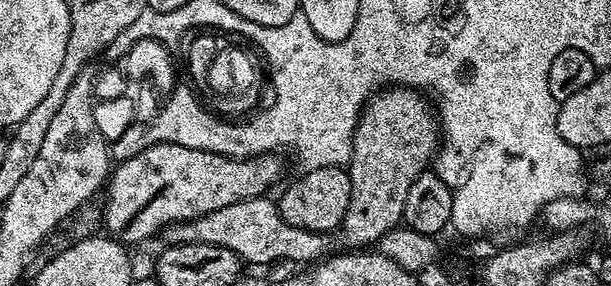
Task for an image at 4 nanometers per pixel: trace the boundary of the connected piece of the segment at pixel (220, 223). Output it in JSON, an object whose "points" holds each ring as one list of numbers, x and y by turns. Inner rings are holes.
{"points":[[254,196,252,200,238,200,233,206,221,206,221,210,213,210,209,214,199,216,196,220,184,220,182,224,168,224,161,233,162,243,167,246,176,244,208,244,209,246,225,246,238,254,240,260,251,264,271,264,274,260,311,260,315,262,324,255,328,237,321,232,310,232,297,226,289,226,285,218,281,218,279,205,274,199]]}

